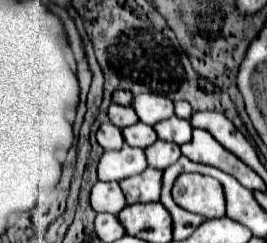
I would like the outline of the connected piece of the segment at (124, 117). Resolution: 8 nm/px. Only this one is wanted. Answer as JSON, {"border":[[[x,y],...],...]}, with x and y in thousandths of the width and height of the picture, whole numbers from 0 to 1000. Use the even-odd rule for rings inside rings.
{"border":[[[416,428],[408,436],[408,494],[438,519],[438,527],[476,527],[521,502],[506,453],[491,436],[453,436],[453,428]]]}

